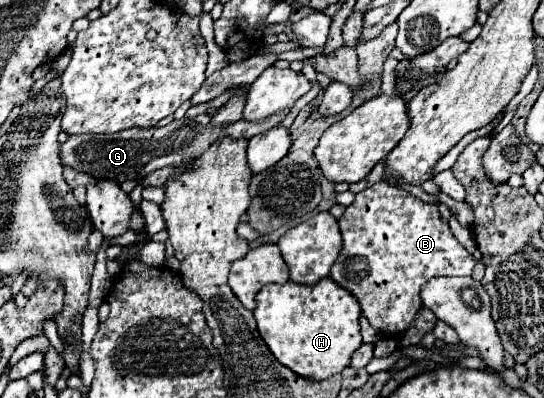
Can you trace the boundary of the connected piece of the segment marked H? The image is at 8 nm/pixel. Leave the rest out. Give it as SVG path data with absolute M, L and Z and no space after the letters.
M331 277L317 285L299 285L287 281L283 285L265 285L257 297L255 319L259 333L275 359L305 379L323 381L341 373L351 363L351 355L363 345L361 341L361 305L357 297L341 289Z

